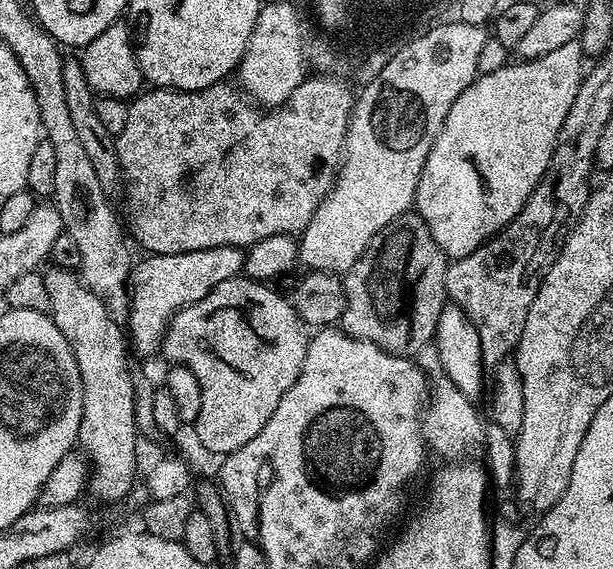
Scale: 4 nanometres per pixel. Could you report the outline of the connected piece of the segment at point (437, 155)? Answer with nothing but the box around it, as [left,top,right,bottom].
[414,40,586,257]

